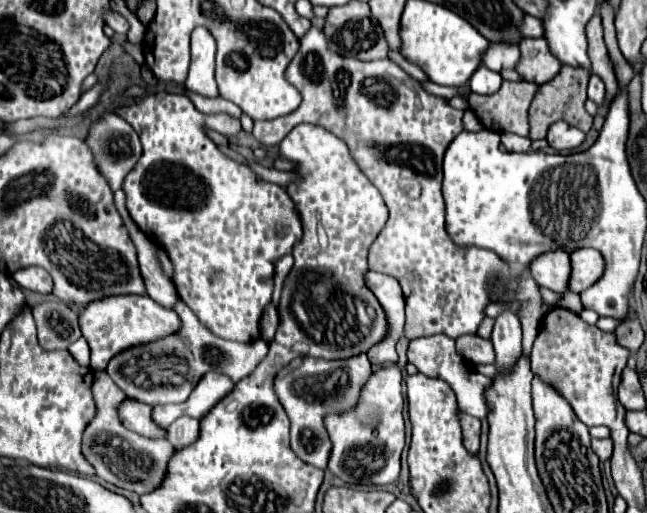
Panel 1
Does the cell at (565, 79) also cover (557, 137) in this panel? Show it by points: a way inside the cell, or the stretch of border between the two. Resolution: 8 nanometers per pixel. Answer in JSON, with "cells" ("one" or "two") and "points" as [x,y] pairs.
{"cells":"two","points":[[546,139],[550,124],[558,120],[563,120],[570,124],[570,126],[575,126],[578,130],[586,133]]}

